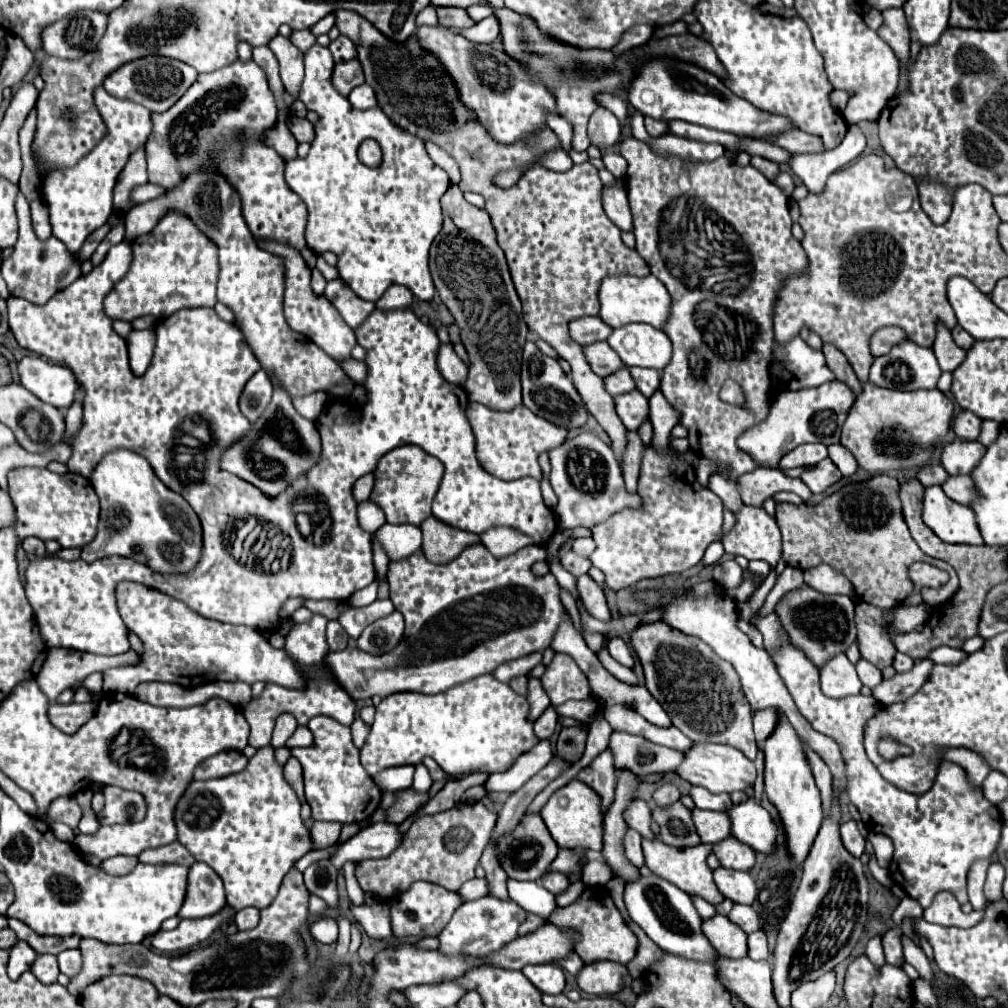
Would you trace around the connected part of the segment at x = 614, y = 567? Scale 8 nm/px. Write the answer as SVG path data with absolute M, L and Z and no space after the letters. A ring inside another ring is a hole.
M645 421L637 433L645 445L637 481L637 495L643 507L617 511L617 515L593 527L597 549L589 559L593 567L605 573L605 583L613 591L631 587L641 579L679 575L697 565L707 547L723 537L723 501L697 483L695 469L677 459L677 451L671 443L667 445L669 453L661 453L653 447L651 421Z

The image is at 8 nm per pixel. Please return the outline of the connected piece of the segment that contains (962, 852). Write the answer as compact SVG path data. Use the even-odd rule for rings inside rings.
M755 611L749 619L761 633L765 639L765 651L769 651L773 663L777 665L777 673L781 675L781 679L785 681L797 709L801 711L801 715L811 723L811 727L827 737L831 737L833 741L837 741L837 745L841 747L841 755L845 761L845 775L847 775L847 787L845 787L845 795L851 803L855 803L855 807L861 813L861 819L865 823L865 827L873 833L883 833L893 841L895 847L895 859L893 865L889 865L889 873L893 877L893 881L897 885L903 887L903 891L915 899L923 909L927 909L933 901L933 897L939 891L951 891L959 903L967 903L967 869L975 859L983 859L983 857L991 857L999 837L1001 837L1001 815L997 811L995 805L991 805L985 797L983 791L975 791L969 785L967 773L949 761L943 761L937 773L937 779L933 783L933 787L923 793L923 795L913 795L913 793L905 793L901 789L897 789L895 785L891 785L889 781L885 781L881 777L881 773L877 771L877 767L867 759L865 749L863 749L863 725L867 723L865 719L869 719L871 715L875 715L881 705L873 699L873 697L865 697L865 695L851 695L851 697L841 697L841 699L831 699L827 695L821 693L819 687L819 669L809 663L809 659L805 657L805 653L801 649L797 649L791 639L785 635L785 629L781 627L781 621L777 619L775 613L769 613L765 617L759 615L759 611Z

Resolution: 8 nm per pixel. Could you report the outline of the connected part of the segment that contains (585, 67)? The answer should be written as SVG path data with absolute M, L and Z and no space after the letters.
M499 9L495 11L501 23L501 35L503 35L503 49L509 57L519 61L527 71L535 77L539 77L557 97L557 107L561 117L573 123L573 147L577 151L585 151L591 141L587 135L587 121L591 113L599 107L593 99L595 93L607 91L619 97L625 97L627 91L621 91L621 85L625 87L627 81L633 77L635 67L639 65L641 59L633 59L633 51L629 55L619 55L613 57L611 51L599 51L599 49L589 49L581 51L577 47L569 47L565 43L557 43L555 39L549 39L541 35L541 31L535 27L535 23L529 17L521 17L509 9Z

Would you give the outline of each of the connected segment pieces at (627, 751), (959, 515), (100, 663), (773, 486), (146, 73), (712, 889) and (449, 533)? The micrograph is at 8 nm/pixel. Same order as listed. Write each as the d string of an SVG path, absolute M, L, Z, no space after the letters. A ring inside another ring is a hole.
M613 731L609 749L617 771L621 771L621 767L629 771L671 771L671 767L677 767L683 761L681 751L655 745L641 735L625 731Z
M927 487L923 493L923 521L945 543L981 545L981 533L975 523L975 515L967 505L959 505L949 499L943 489Z
M55 647L47 651L47 659L39 675L35 677L35 681L41 687L41 691L49 697L49 701L55 701L61 691L69 689L77 681L83 681L87 675L95 671L105 671L111 665L133 663L133 661L135 661L133 651L117 655L117 657L101 657L93 653L81 653L73 649ZM67 675L71 675L71 679L65 679Z
M757 469L749 475L737 479L737 489L745 505L761 505L765 499L773 497L779 491L793 491L801 499L809 499L811 491L803 481L783 475L781 469Z
M149 55L145 59L135 59L133 63L125 63L117 71L109 73L103 79L103 87L111 95L117 95L119 99L129 99L129 101L141 103L151 113L161 113L173 107L173 103L181 99L181 95L193 85L195 79L197 79L197 71L189 67L187 63L169 59L169 57L161 57L161 55Z
M643 839L643 853L645 853L645 865L651 869L651 873L675 883L679 889L683 889L689 895L699 895L711 905L717 905L723 901L723 895L713 883L713 871L707 867L707 855L711 853L709 843L699 843L697 847L685 847L675 849L665 845L661 839Z
M425 519L421 523L423 531L423 553L431 563L449 563L453 561L465 547L479 543L479 537L469 531L461 531L441 523L439 519Z

